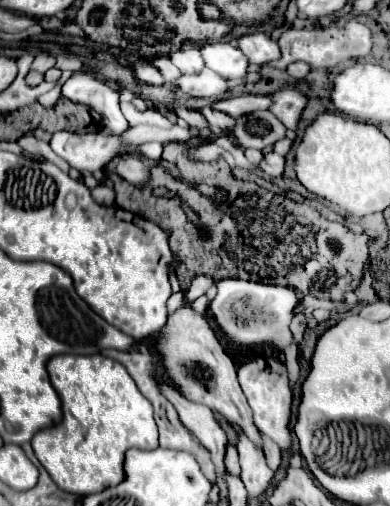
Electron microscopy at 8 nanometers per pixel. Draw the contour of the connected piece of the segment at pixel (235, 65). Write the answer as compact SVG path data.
M216 42L216 44L204 44L200 48L202 58L206 62L206 68L214 70L226 80L242 80L246 76L248 62L234 50L232 44L228 42Z

